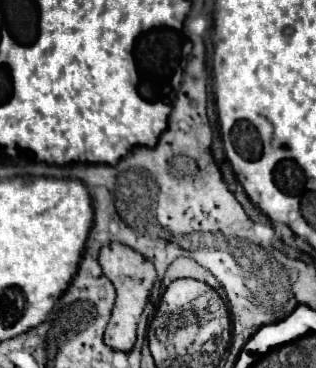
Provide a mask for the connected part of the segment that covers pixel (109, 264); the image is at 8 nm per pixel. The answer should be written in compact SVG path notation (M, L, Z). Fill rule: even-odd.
M111 242L111 244L105 244L101 248L99 264L103 268L103 274L113 282L113 286L117 290L117 302L115 302L111 320L109 320L107 330L105 330L105 344L113 350L129 352L135 344L137 324L139 324L141 312L149 300L151 288L157 280L157 272L153 268L153 264L149 260L145 260L139 252L135 252L133 248L125 246L125 244L119 244L119 242Z

